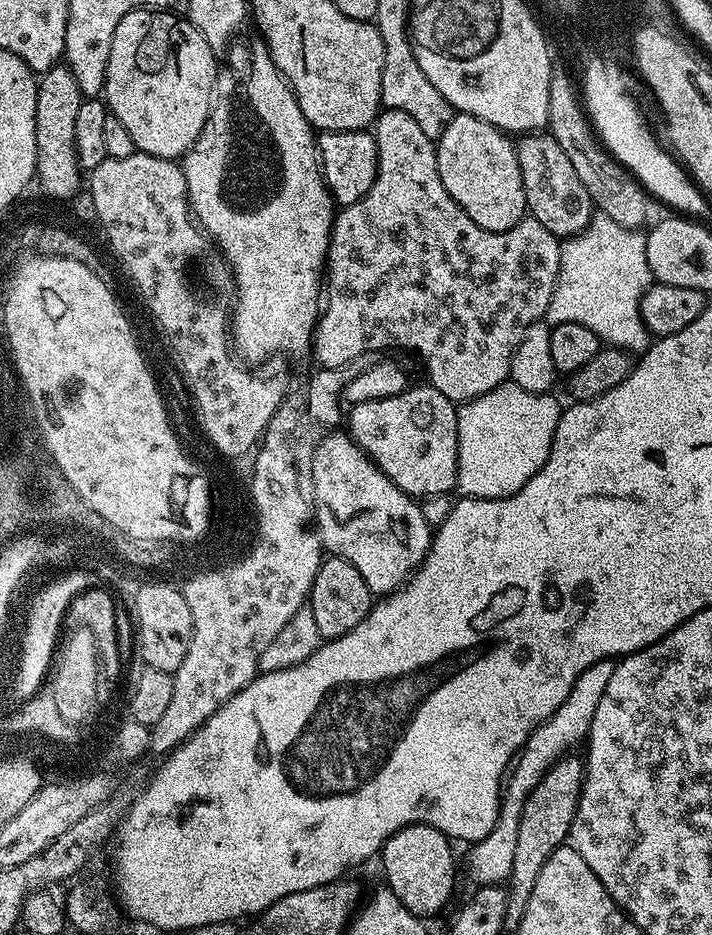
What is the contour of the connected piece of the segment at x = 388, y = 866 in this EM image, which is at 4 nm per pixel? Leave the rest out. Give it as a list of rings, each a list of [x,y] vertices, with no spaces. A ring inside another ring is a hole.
[[[429,824],[406,826],[384,843],[378,860],[384,863],[386,886],[415,916],[429,918],[447,906],[456,888],[456,860],[451,846],[449,837]]]

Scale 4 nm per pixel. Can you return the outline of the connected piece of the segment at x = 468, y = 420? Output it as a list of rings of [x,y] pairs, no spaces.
[[[501,386],[481,396],[472,396],[456,409],[458,426],[458,462],[456,488],[474,500],[501,500],[505,494],[517,492],[520,485],[533,476],[552,449],[552,433],[560,421],[561,405],[552,404],[547,392],[531,392],[515,386]]]

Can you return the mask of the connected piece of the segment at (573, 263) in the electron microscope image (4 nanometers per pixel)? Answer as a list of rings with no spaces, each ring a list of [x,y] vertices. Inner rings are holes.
[[[601,214],[593,215],[588,229],[577,236],[567,237],[560,246],[560,269],[556,285],[550,298],[550,306],[546,313],[549,325],[578,322],[594,334],[605,345],[614,348],[623,348],[632,354],[647,352],[650,343],[648,327],[642,322],[640,300],[649,284],[653,283],[652,271],[646,262],[647,235],[643,231],[620,226],[613,218]]]

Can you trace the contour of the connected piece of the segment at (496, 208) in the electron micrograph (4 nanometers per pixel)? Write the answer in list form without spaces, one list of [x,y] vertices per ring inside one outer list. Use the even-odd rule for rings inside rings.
[[[456,112],[450,126],[435,141],[438,158],[438,174],[442,178],[442,186],[446,186],[446,194],[458,202],[458,206],[475,224],[488,232],[510,230],[517,222],[525,219],[528,203],[522,186],[522,170],[518,170],[515,143],[500,129],[490,122],[482,122],[482,118],[474,118],[465,112]]]

